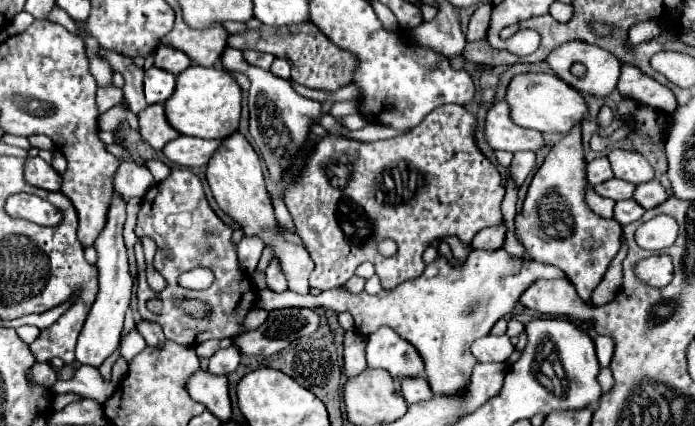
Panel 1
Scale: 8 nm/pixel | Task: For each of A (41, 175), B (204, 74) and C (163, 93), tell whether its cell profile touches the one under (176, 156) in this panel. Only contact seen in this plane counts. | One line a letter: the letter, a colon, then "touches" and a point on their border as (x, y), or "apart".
A: apart
B: touches (201, 137)
C: apart

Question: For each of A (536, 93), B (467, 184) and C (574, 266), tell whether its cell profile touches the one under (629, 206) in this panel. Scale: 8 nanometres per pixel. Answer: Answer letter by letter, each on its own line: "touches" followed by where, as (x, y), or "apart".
A: apart
B: apart
C: touches (618, 222)

